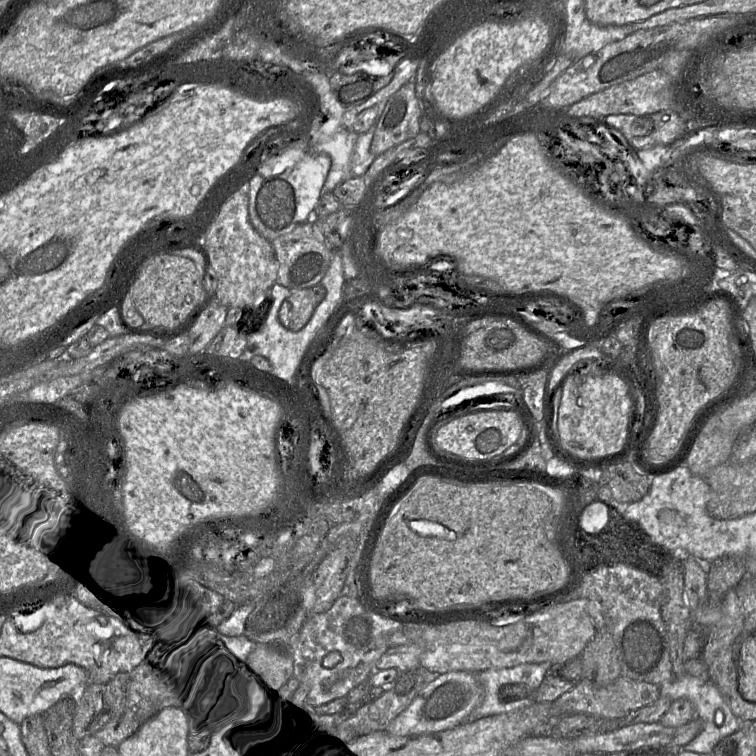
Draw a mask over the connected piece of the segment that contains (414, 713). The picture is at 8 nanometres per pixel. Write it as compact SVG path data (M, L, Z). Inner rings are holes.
M450 672L426 685L388 726L385 733L395 739L412 740L424 735L451 730L464 723L483 699L483 688L476 674Z

